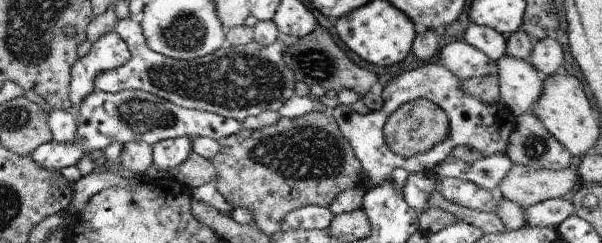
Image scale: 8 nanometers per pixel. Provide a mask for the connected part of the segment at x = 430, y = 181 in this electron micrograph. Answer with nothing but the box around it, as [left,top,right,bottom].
[403,173,439,214]

